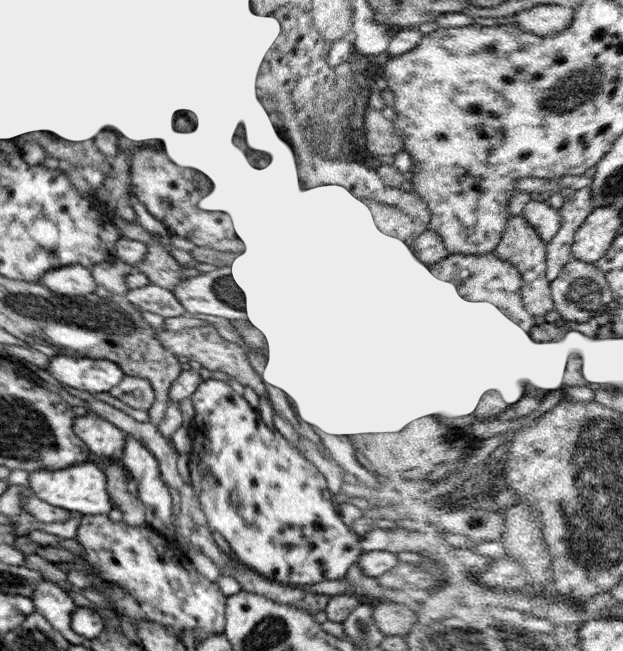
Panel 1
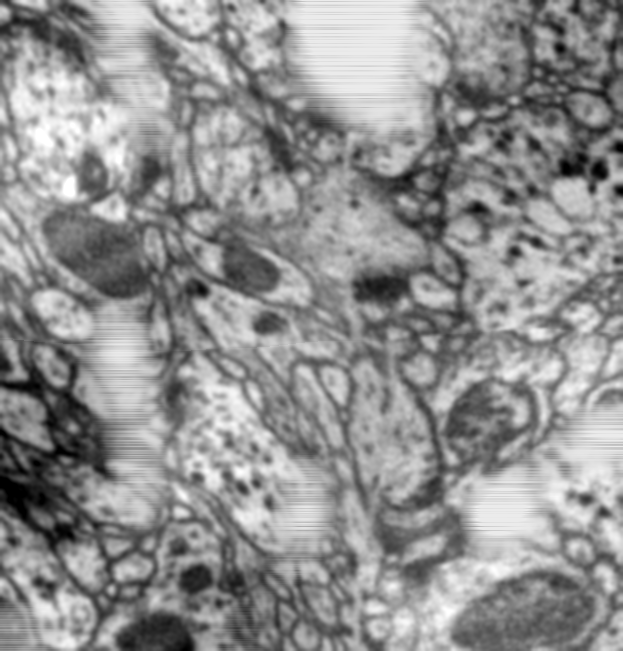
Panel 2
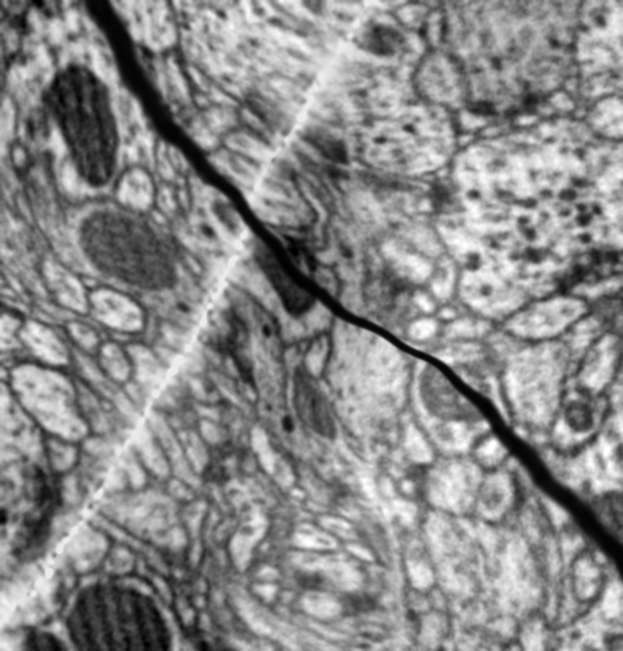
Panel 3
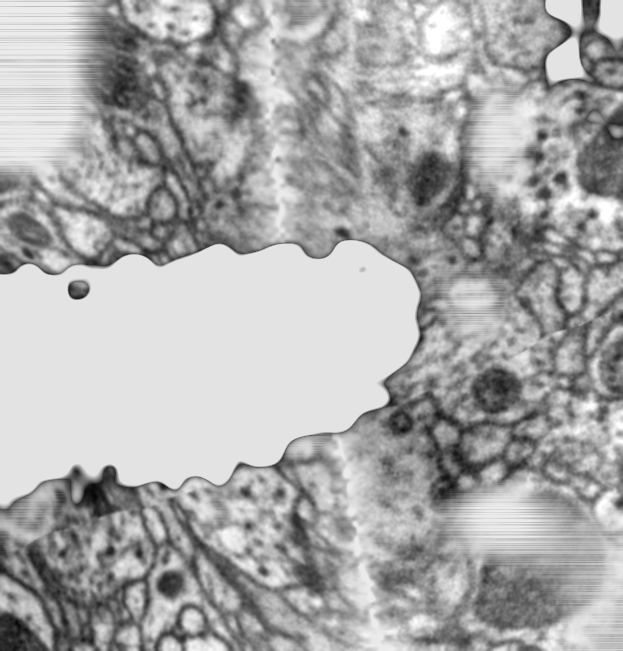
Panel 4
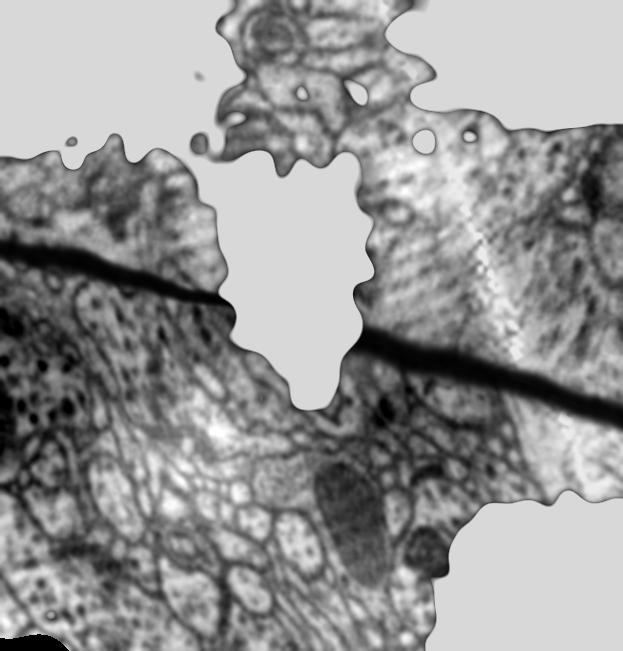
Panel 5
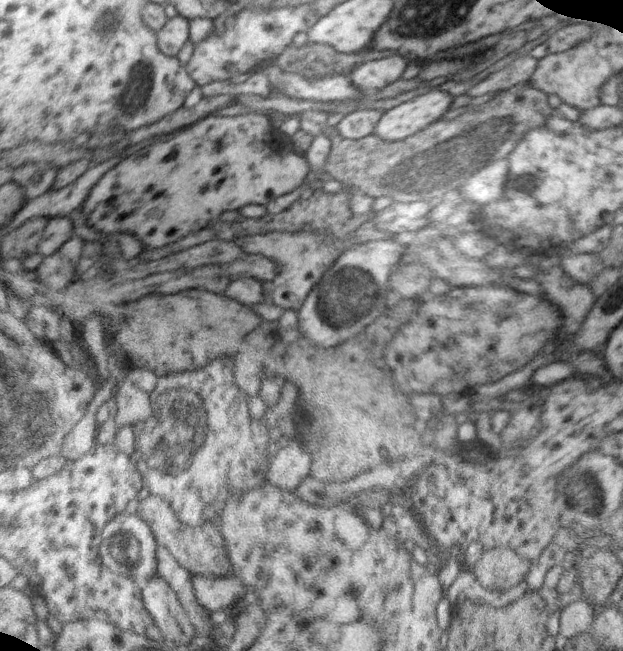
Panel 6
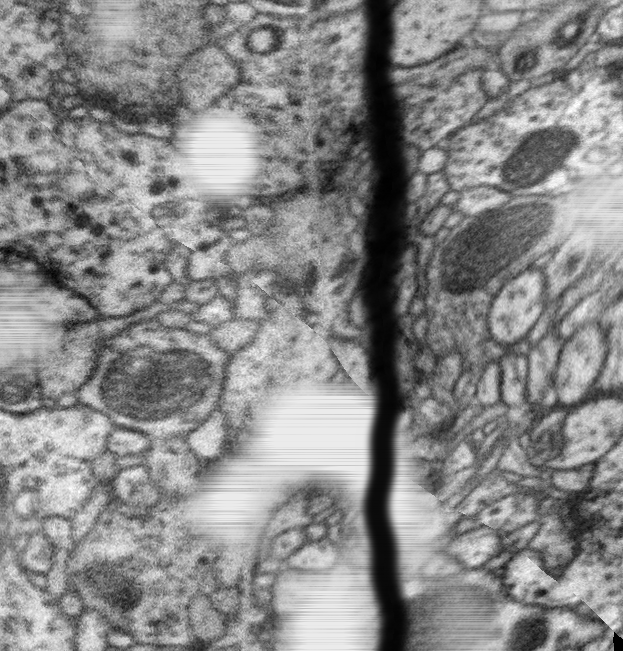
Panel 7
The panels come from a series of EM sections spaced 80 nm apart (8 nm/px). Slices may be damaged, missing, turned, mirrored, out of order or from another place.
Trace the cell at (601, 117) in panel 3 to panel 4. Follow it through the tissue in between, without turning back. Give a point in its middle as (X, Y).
(615, 73)

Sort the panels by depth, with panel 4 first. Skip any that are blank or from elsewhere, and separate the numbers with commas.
4, 1, 6, 2, 5, 7, 3

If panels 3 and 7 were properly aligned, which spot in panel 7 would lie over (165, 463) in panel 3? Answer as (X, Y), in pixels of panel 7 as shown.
(467, 502)

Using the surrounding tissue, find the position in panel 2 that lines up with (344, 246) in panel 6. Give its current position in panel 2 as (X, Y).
(205, 286)

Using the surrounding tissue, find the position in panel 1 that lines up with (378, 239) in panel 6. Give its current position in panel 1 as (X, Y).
(181, 299)

